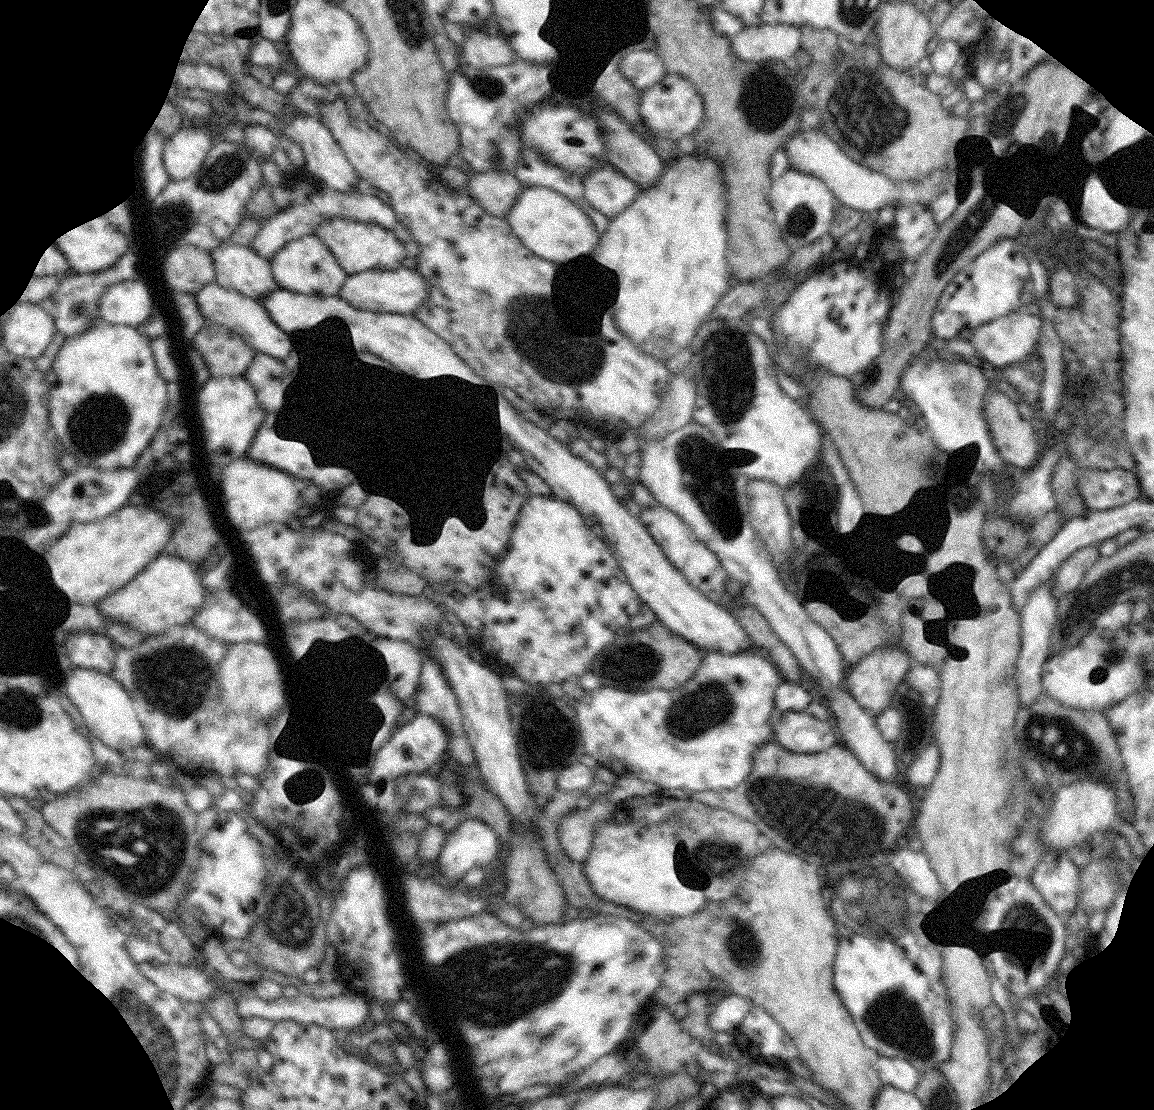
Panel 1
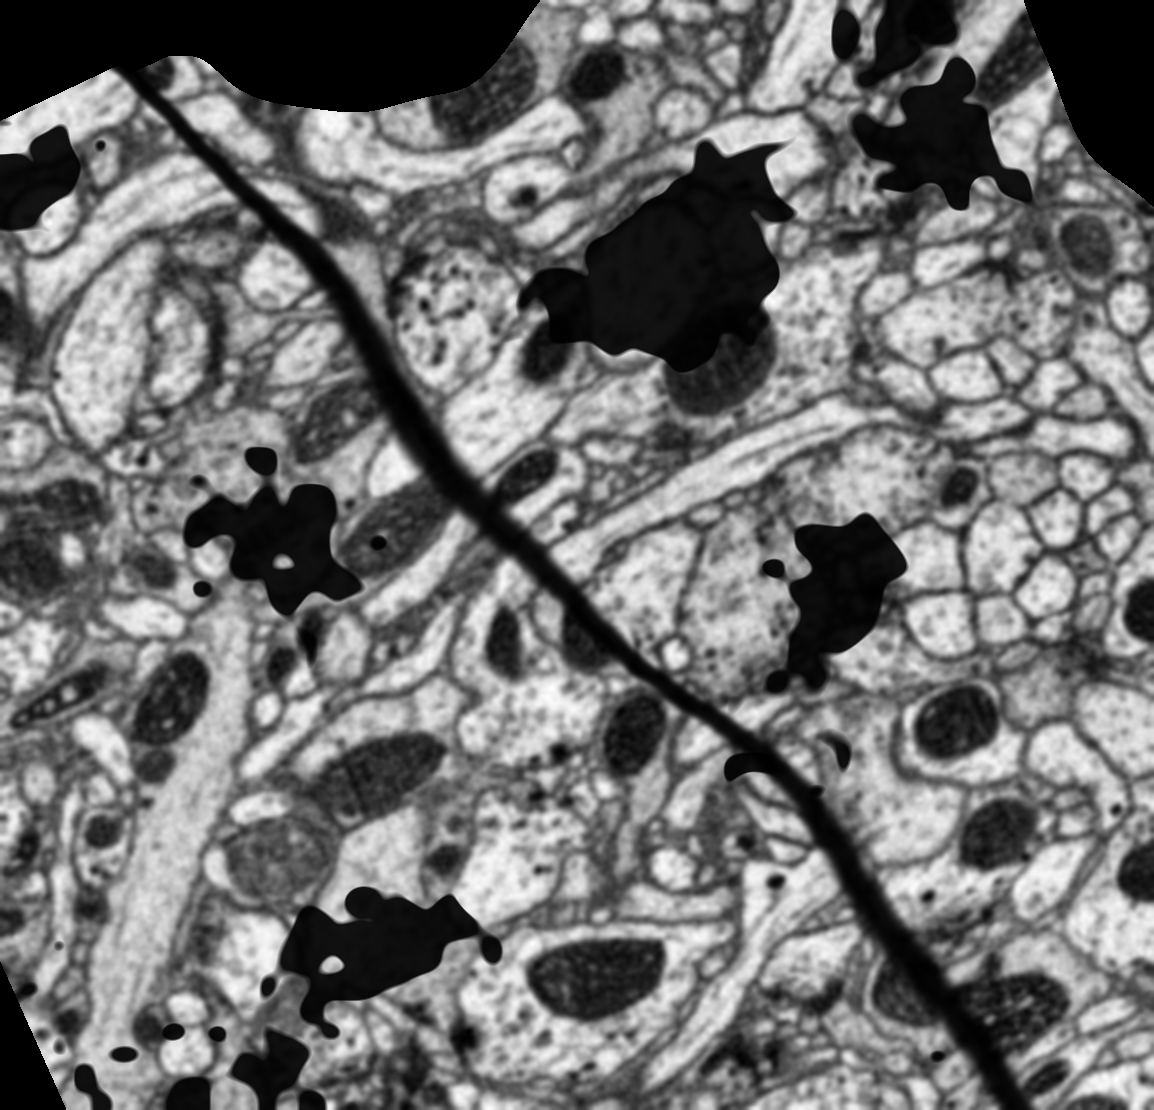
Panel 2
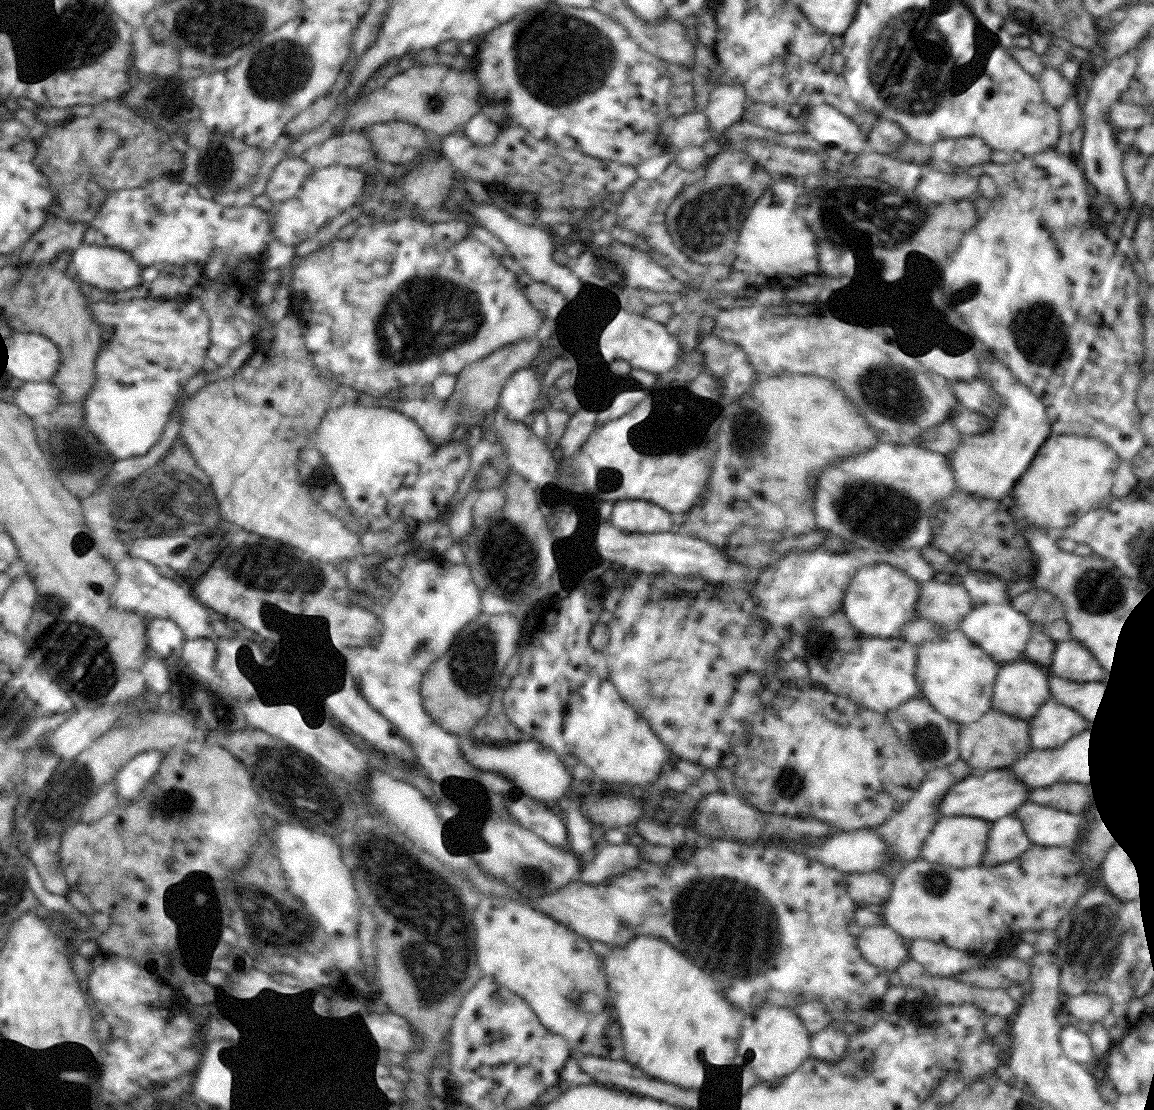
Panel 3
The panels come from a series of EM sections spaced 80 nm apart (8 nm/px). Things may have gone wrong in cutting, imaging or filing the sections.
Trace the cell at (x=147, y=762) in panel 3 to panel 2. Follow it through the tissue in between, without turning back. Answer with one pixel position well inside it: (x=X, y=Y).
(x=208, y=557)

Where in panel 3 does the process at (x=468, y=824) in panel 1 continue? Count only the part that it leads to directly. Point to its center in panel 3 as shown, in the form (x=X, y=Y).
(x=521, y=393)

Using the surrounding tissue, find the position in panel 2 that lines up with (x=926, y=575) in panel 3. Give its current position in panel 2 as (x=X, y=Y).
(x=990, y=654)

